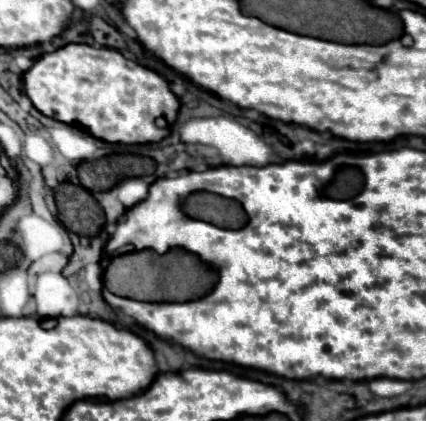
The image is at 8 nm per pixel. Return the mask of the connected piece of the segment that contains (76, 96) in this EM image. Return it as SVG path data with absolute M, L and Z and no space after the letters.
M66 45L54 53L42 55L30 71L22 77L26 95L34 103L34 107L44 113L46 117L52 117L62 123L72 123L84 127L90 135L108 141L108 143L124 143L124 145L138 145L138 143L156 143L168 137L168 131L160 129L156 121L164 117L170 125L178 117L180 101L170 91L170 83L158 75L156 71L126 59L120 51L108 49L108 47L90 47L90 45Z

